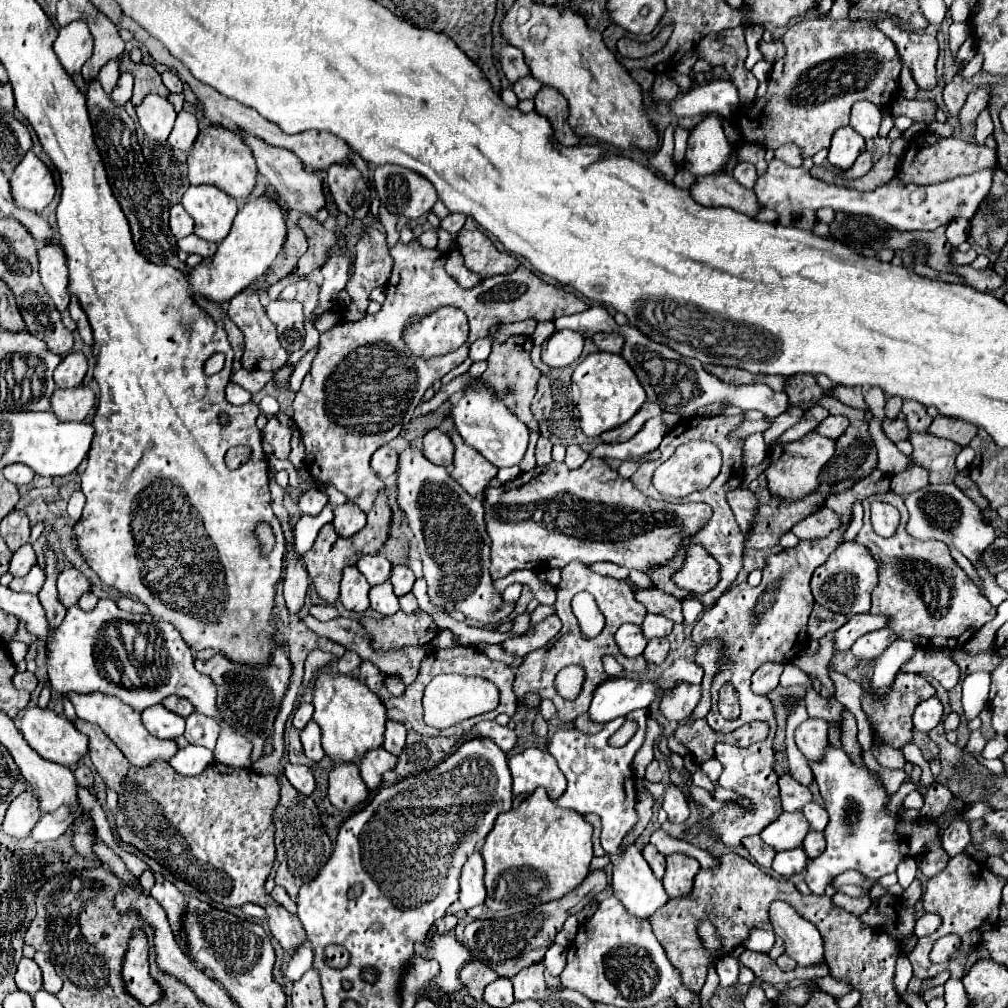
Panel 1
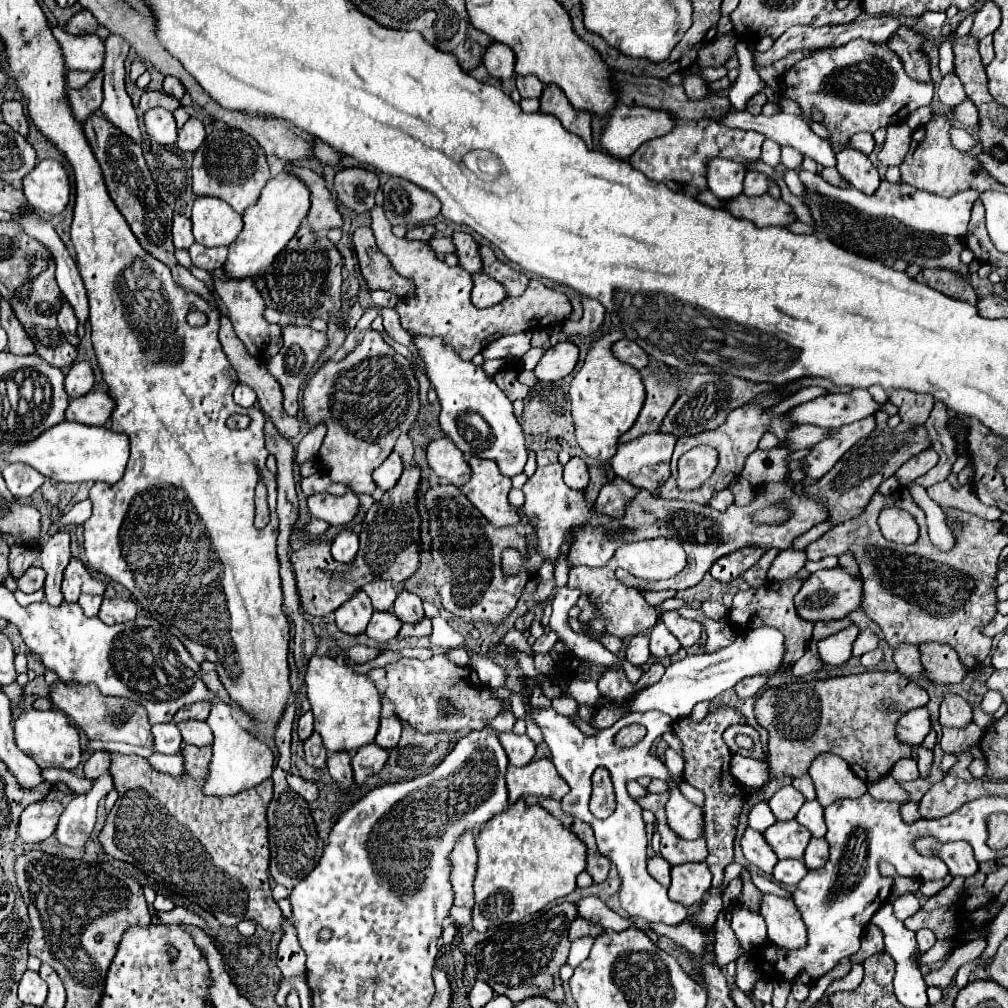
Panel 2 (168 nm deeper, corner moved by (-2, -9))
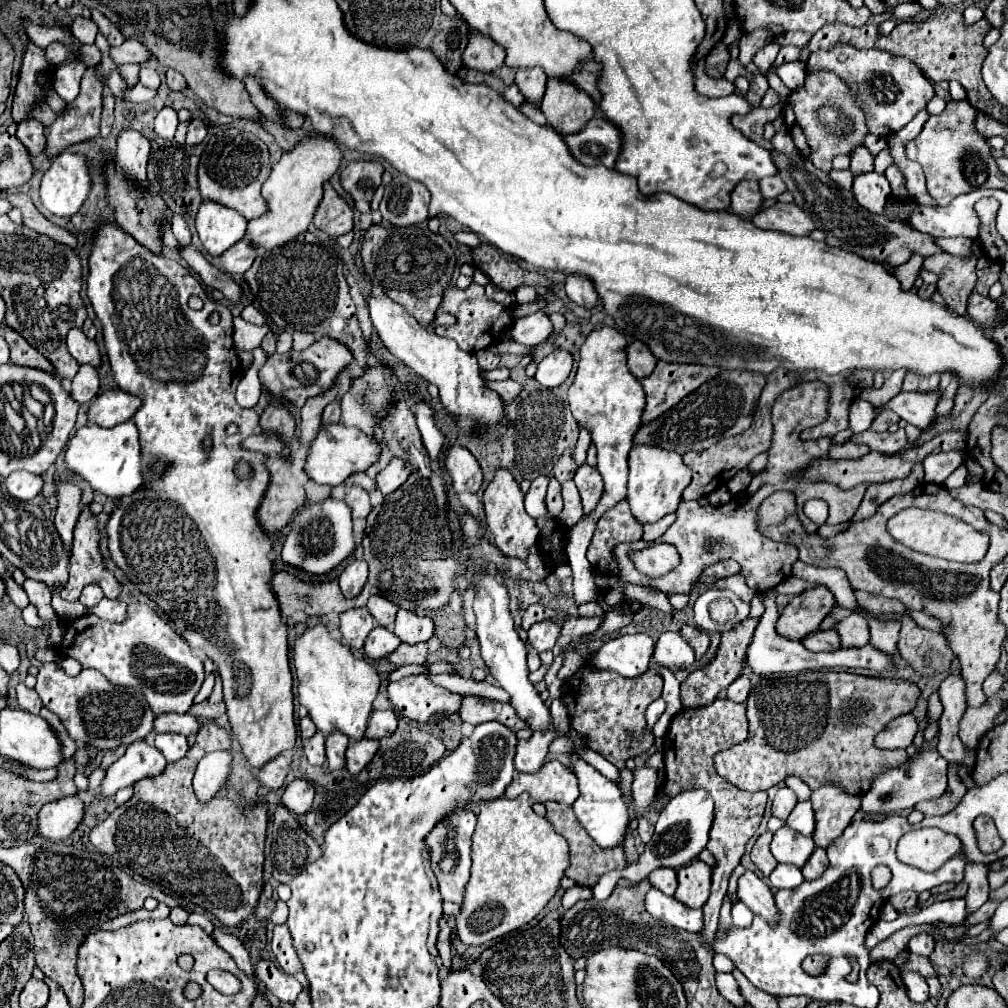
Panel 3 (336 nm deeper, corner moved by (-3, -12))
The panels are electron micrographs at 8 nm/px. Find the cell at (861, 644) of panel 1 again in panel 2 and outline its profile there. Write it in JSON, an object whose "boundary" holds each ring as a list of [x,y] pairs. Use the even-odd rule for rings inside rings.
{"boundary":[[[861,628],[859,636],[853,642],[853,656],[863,656],[865,652],[875,650],[877,642],[879,642],[879,638],[869,628]]]}

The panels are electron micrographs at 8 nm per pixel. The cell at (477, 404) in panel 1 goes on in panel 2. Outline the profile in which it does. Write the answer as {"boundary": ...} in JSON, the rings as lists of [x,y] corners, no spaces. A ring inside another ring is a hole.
{"boundary":[[[413,336],[417,354],[425,366],[425,374],[437,392],[441,402],[441,428],[457,444],[457,448],[467,456],[491,458],[499,464],[503,476],[517,476],[523,472],[527,462],[527,448],[523,440],[523,430],[513,416],[511,400],[487,376],[481,366],[465,362],[459,354],[443,342],[441,336]]]}

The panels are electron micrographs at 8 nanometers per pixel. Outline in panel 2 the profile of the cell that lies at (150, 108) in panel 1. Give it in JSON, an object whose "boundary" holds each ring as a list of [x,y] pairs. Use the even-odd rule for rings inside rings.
{"boundary":[[[153,108],[145,112],[145,126],[147,134],[155,138],[159,144],[173,144],[177,140],[177,126],[171,112],[163,108]]]}

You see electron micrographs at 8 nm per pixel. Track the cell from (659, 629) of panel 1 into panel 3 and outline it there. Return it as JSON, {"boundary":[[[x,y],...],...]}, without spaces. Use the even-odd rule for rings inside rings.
{"boundary":[[[666,631],[654,645],[654,659],[670,671],[686,669],[694,663],[692,647],[674,631]]]}

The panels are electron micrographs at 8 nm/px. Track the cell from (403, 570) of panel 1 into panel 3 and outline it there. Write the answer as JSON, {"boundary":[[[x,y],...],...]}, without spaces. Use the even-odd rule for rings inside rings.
{"boundary":[[[398,609],[394,621],[394,633],[404,643],[420,643],[428,641],[434,635],[434,621],[428,615],[418,615],[414,611]]]}

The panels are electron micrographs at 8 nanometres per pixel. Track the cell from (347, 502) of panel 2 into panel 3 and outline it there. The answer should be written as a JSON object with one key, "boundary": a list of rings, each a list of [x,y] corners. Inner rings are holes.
{"boundary":[[[338,485],[330,491],[330,497],[344,501],[352,511],[352,519],[368,517],[370,509],[372,509],[370,501],[368,501],[368,493],[362,487],[356,487],[356,485]]]}

